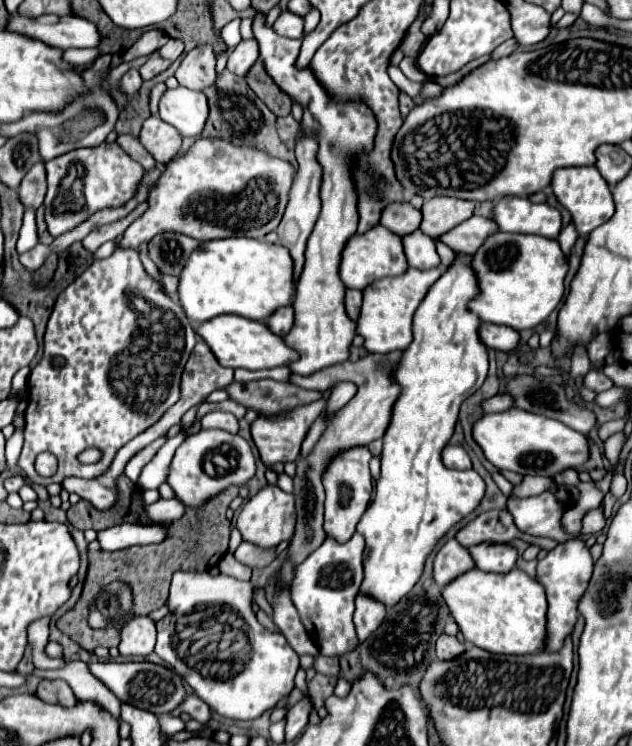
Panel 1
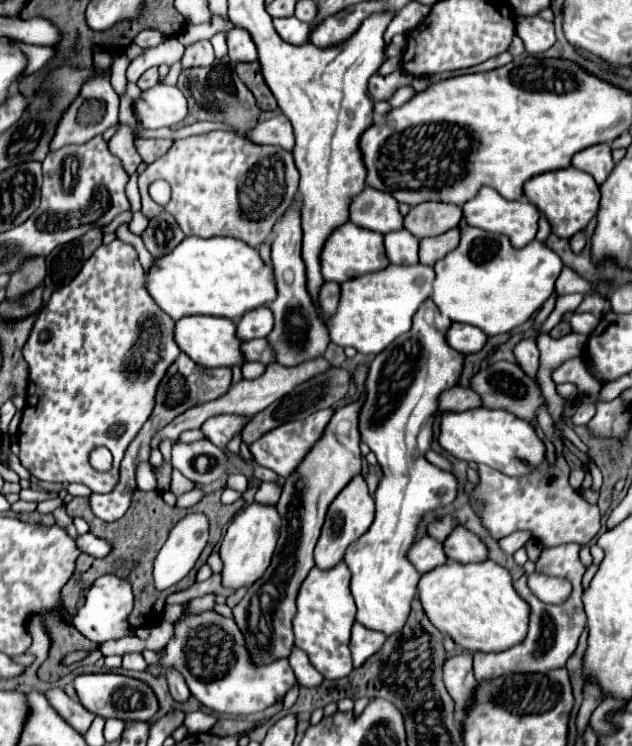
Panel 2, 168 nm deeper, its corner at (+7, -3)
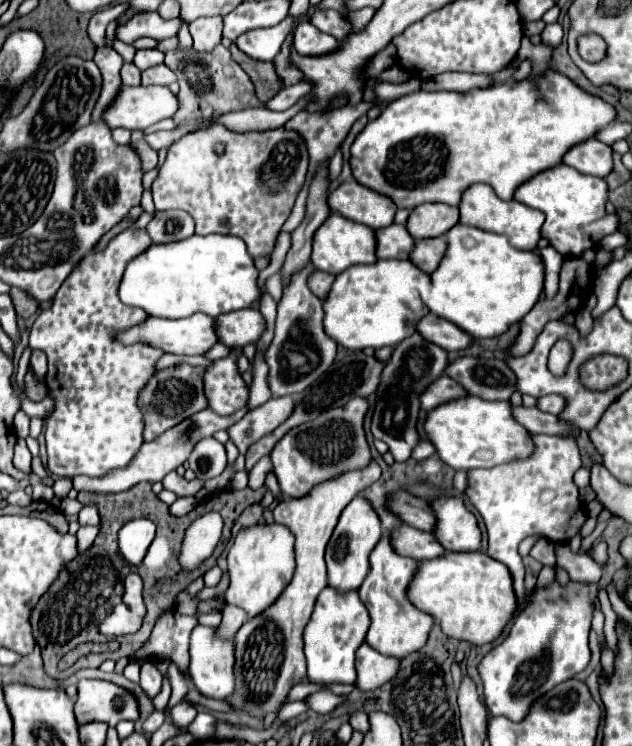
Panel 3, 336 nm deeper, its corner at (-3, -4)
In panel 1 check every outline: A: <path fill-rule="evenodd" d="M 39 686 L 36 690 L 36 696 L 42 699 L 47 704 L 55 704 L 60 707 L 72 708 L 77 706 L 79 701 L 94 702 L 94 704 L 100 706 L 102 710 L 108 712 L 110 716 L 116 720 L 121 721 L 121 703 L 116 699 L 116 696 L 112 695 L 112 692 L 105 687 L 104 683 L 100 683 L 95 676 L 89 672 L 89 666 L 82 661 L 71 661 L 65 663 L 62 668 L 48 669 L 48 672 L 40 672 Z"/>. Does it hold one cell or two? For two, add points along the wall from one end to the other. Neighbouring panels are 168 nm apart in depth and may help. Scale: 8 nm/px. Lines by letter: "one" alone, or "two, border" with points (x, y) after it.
A: two, border (41, 679), (63, 679), (79, 700)

